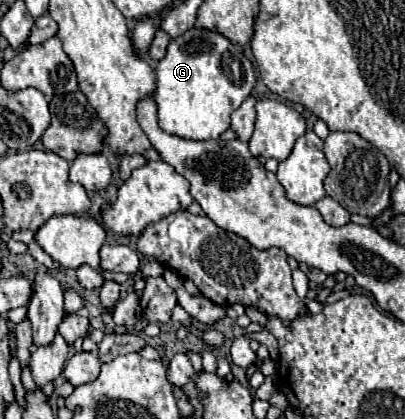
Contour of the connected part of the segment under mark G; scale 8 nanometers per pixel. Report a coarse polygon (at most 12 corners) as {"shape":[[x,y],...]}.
{"shape":[[191,28],[157,64],[159,126],[215,140],[255,86],[243,48]]}

